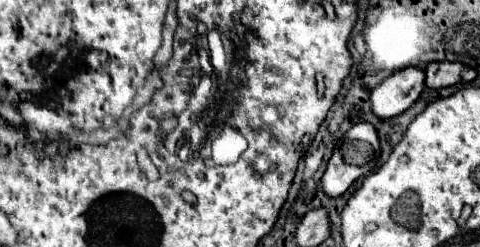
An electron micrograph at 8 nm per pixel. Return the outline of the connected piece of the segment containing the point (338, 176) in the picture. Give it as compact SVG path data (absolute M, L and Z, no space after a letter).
M334 148L332 158L322 176L322 188L328 196L342 196L352 186L352 182L364 176L368 170L370 170L368 166L346 164L339 149Z

